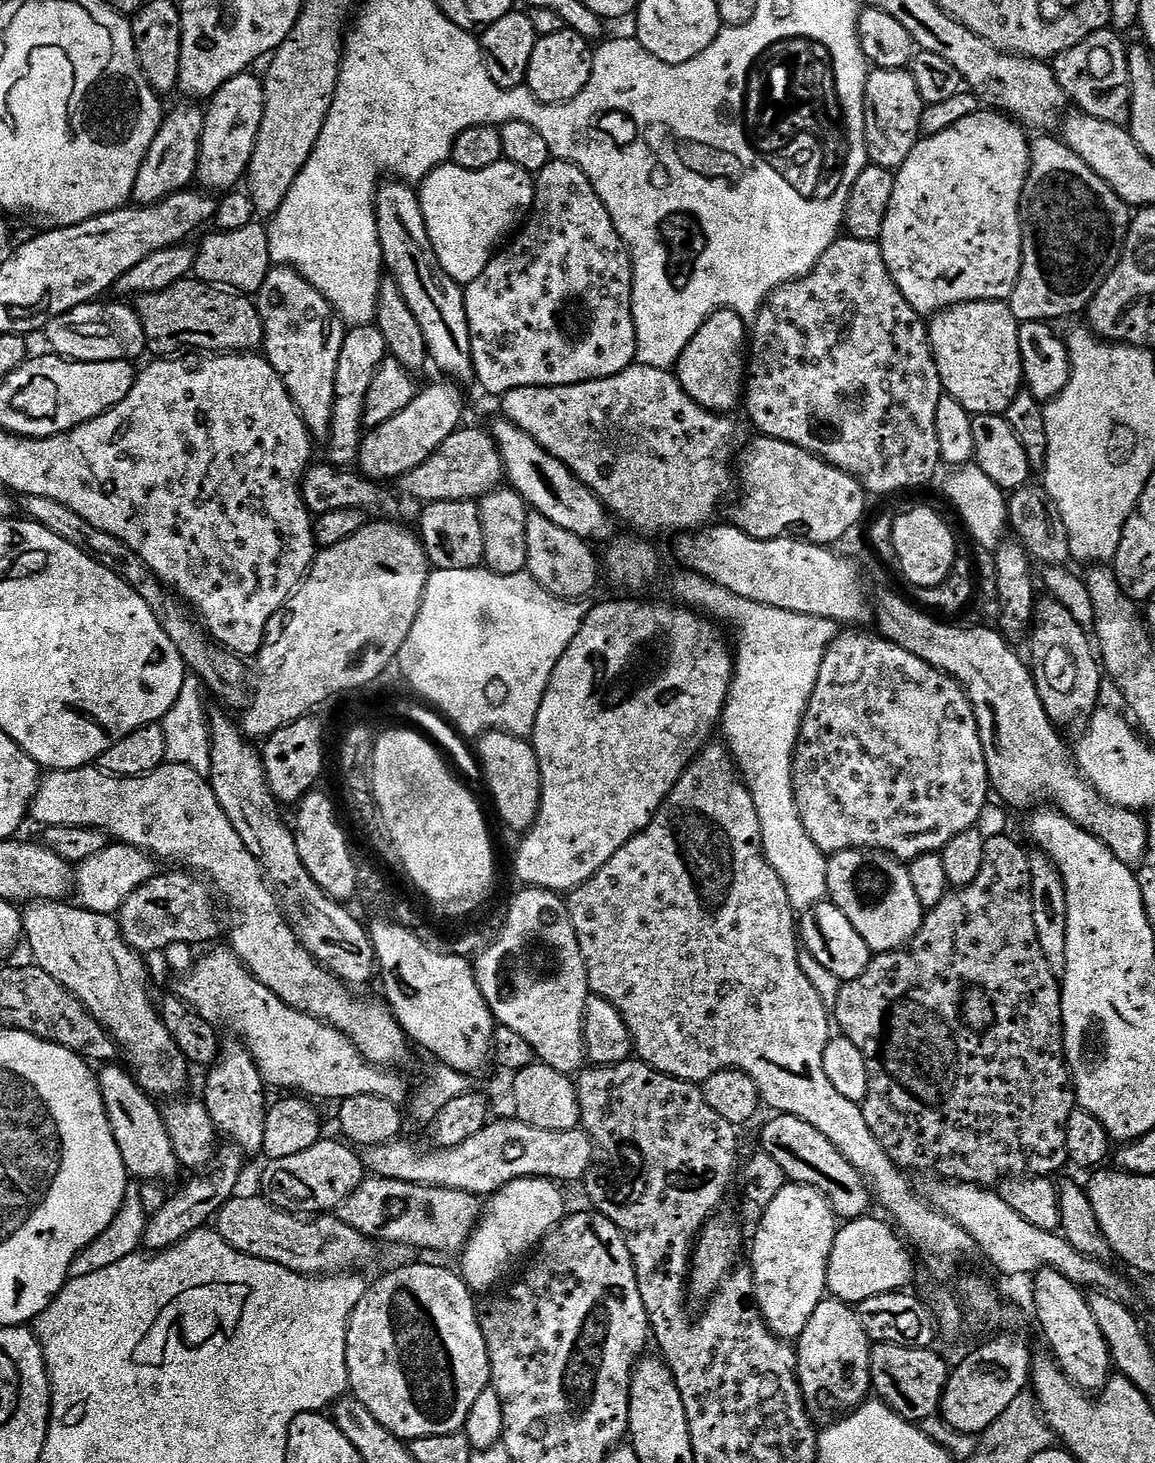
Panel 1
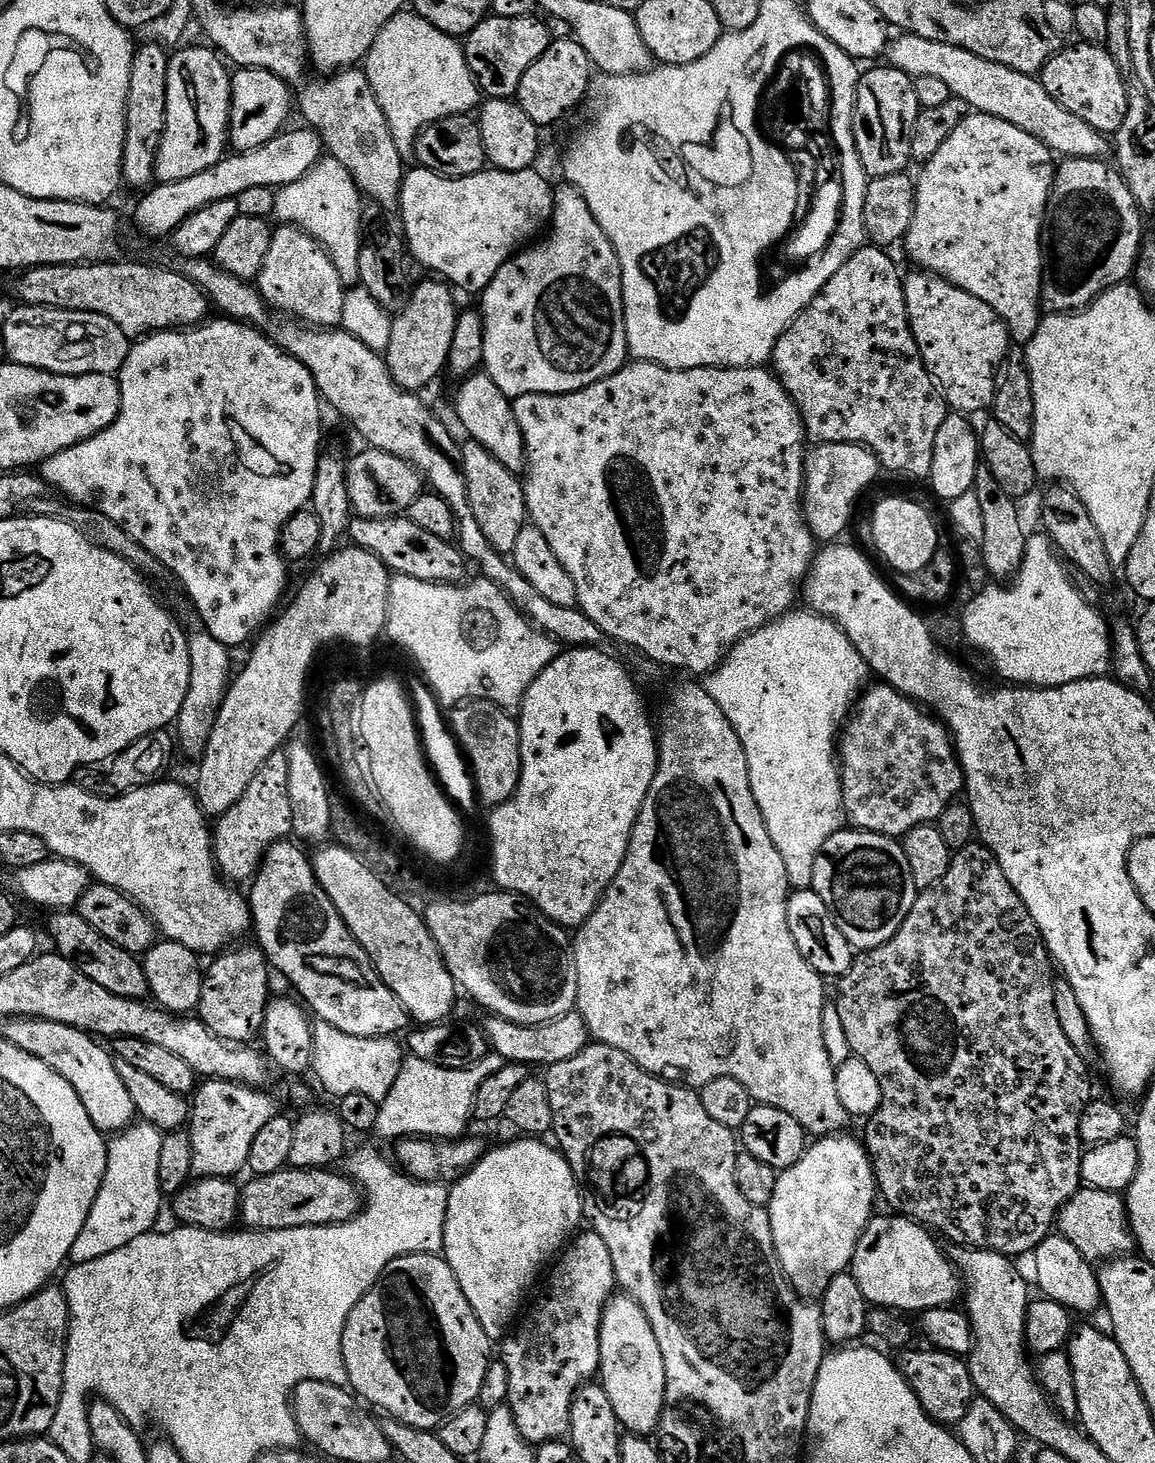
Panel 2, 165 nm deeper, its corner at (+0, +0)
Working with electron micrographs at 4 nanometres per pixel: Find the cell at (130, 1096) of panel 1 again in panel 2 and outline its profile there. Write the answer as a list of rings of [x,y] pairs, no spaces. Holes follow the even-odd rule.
[[[16,1018],[5,1024],[8,1025],[2,1032],[3,1039],[26,1050],[26,1054],[34,1054],[34,1058],[46,1062],[46,1066],[62,1074],[62,1078],[74,1086],[78,1098],[82,1098],[82,1106],[86,1106],[86,1114],[90,1114],[90,1122],[94,1122],[97,1130],[105,1134],[119,1134],[133,1123],[138,1112],[134,1098],[130,1098],[126,1082],[122,1082],[118,1074],[111,1051],[107,1047],[100,1048],[99,1039],[68,1024],[56,1024],[53,1020]]]

